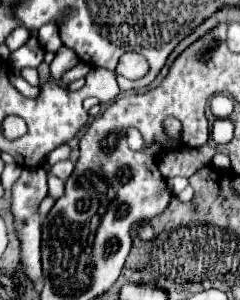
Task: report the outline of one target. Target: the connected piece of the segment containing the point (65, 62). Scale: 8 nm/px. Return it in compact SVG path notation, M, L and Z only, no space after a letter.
M62 46L62 48L56 52L56 56L54 56L52 64L50 64L52 78L54 78L54 80L60 80L62 74L64 74L66 70L70 70L72 66L76 66L76 64L78 64L78 56L76 56L76 52L72 52L70 48Z

